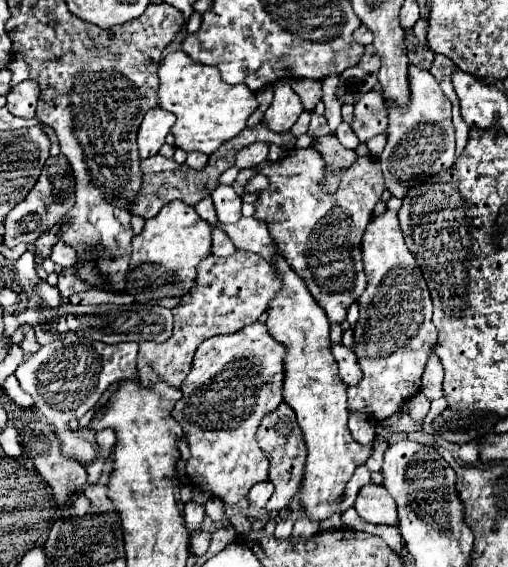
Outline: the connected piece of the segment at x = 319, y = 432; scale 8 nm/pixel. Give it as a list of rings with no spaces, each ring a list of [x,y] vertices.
[[[279,259],[275,271],[283,279],[283,289],[269,303],[267,327],[271,335],[287,347],[283,399],[295,411],[307,445],[307,461],[299,489],[299,501],[311,521],[325,521],[333,513],[339,513],[345,485],[351,479],[355,467],[367,461],[371,445],[359,445],[349,433],[349,409],[345,393],[347,385],[339,379],[337,365],[329,351],[331,341],[327,315],[323,315],[319,303],[311,299],[303,279],[299,279],[299,275],[283,259]]]

